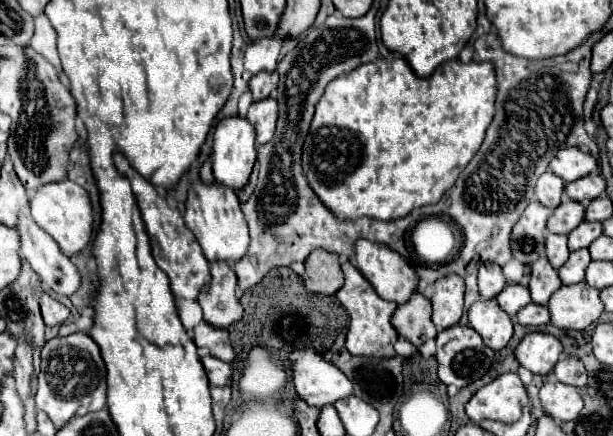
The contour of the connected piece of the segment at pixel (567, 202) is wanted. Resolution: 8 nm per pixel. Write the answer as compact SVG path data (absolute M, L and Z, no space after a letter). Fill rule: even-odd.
M563 199L561 205L553 211L547 223L547 231L551 233L569 233L585 219L585 205L573 199Z

